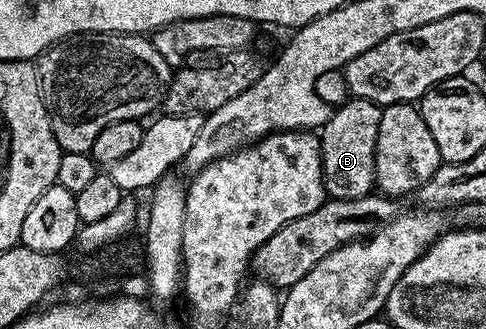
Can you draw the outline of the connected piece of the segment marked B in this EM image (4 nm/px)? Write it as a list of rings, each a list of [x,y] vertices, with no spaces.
[[[350,98],[332,109],[329,120],[319,132],[326,197],[354,200],[368,196],[374,191],[375,146],[381,109],[382,105],[356,98]]]

